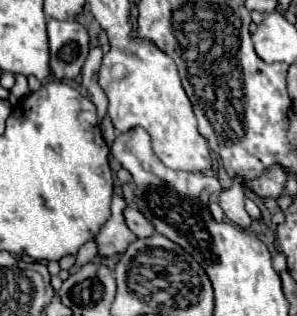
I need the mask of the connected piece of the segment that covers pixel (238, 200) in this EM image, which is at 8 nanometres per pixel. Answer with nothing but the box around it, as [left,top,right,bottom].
[218,176,252,228]

